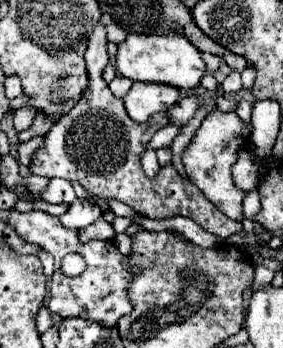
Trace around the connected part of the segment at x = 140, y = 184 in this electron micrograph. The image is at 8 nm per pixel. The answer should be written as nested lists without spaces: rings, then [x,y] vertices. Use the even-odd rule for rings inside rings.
[[[99,22],[89,36],[89,46],[85,52],[89,84],[83,98],[71,108],[69,114],[61,116],[53,128],[47,132],[43,146],[35,152],[35,160],[31,160],[31,172],[47,178],[65,178],[69,182],[81,182],[85,190],[99,198],[117,198],[129,204],[135,212],[147,218],[169,218],[169,216],[187,216],[195,220],[203,230],[229,238],[235,232],[241,232],[241,222],[229,220],[207,196],[189,180],[179,178],[175,168],[163,166],[155,178],[147,178],[141,168],[141,154],[149,138],[163,126],[169,124],[165,114],[151,116],[145,124],[137,124],[131,120],[123,108],[123,102],[115,98],[101,78],[103,68],[109,64],[107,54],[107,36],[105,28]]]

